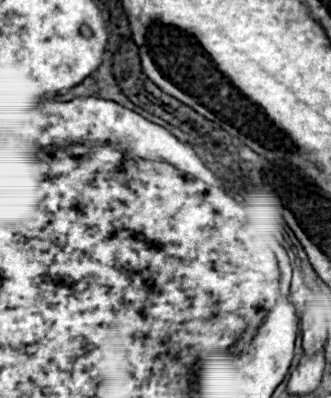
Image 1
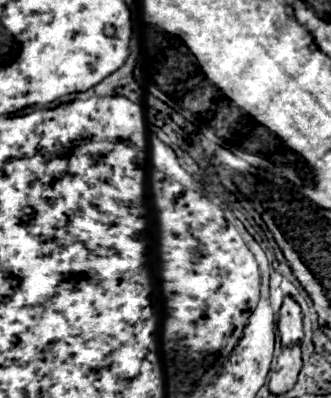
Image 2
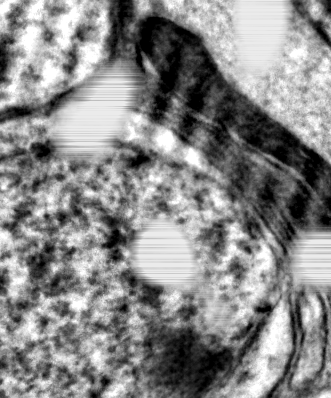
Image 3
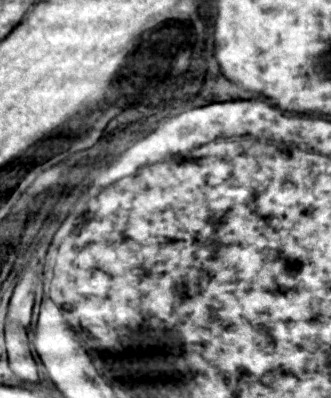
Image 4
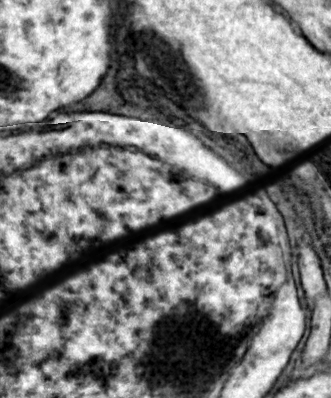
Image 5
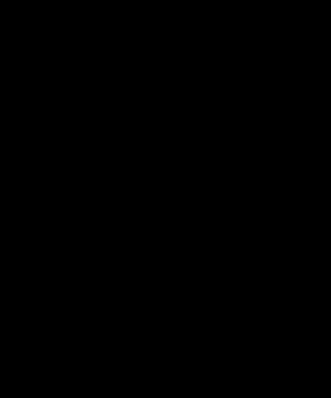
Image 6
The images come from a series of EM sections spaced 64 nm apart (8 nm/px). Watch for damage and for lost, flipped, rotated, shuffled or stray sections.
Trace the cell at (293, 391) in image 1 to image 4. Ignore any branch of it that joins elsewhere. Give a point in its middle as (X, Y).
(20, 362)

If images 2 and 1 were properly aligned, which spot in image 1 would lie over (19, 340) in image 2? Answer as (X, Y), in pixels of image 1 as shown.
(0, 342)

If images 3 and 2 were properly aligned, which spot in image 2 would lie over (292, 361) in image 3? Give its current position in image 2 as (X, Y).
(272, 363)

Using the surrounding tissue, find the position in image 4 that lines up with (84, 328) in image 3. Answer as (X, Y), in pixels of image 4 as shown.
(246, 328)

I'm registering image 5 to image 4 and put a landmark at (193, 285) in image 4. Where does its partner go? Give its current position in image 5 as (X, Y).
(142, 267)

